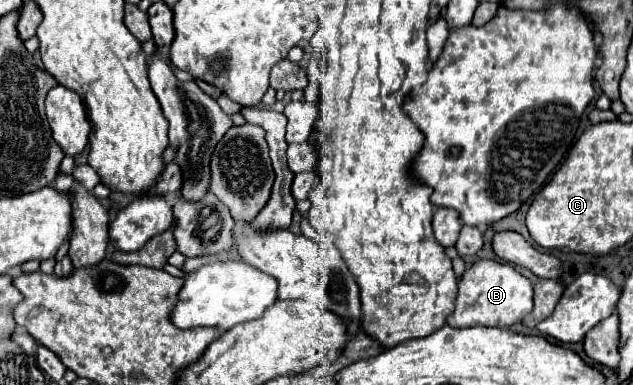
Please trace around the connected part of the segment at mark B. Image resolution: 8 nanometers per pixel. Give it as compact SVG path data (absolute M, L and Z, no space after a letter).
M479 259L459 279L459 293L455 299L453 313L447 317L451 327L511 327L521 323L523 317L533 309L533 283L521 275L513 265Z

